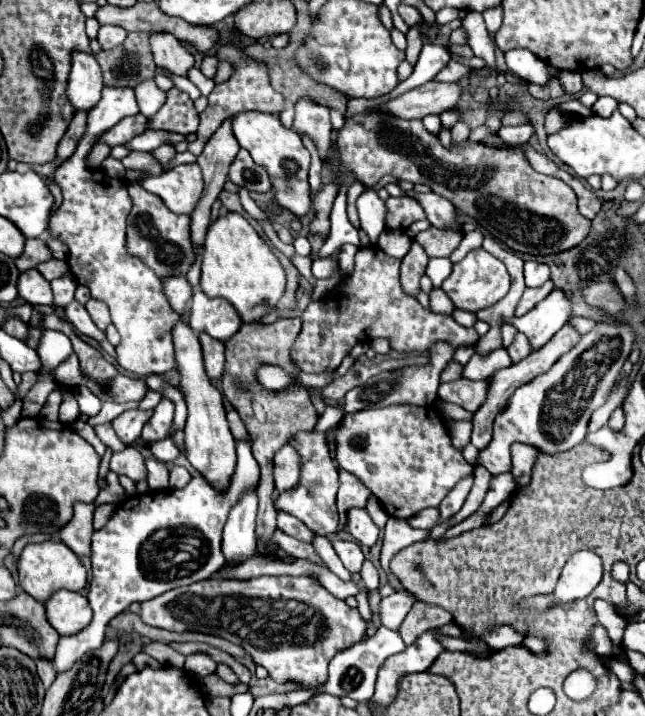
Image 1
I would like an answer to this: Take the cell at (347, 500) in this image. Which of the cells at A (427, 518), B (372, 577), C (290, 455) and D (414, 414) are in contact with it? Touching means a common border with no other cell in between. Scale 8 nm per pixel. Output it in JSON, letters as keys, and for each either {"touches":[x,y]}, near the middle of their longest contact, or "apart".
{"A":"apart","B":"apart","C":"apart","D":{"touches":[358,477]}}

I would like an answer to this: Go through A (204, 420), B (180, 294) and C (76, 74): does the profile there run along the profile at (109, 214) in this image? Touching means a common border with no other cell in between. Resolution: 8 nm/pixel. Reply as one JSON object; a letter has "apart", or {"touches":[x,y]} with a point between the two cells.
{"A":{"touches":[172,342]},"B":{"touches":[169,302]},"C":{"touches":[98,100]}}

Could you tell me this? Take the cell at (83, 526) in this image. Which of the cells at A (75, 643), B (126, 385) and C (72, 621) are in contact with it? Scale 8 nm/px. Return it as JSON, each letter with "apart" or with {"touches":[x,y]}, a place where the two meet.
{"A":{"touches":[91,543]},"B":"apart","C":"apart"}

